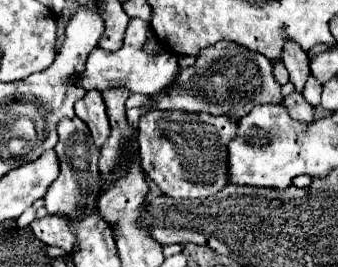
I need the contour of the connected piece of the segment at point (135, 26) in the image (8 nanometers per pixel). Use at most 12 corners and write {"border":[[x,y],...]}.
{"border":[[131,19],[119,51],[91,51],[81,87],[155,95],[177,55],[147,55],[149,25]]}

